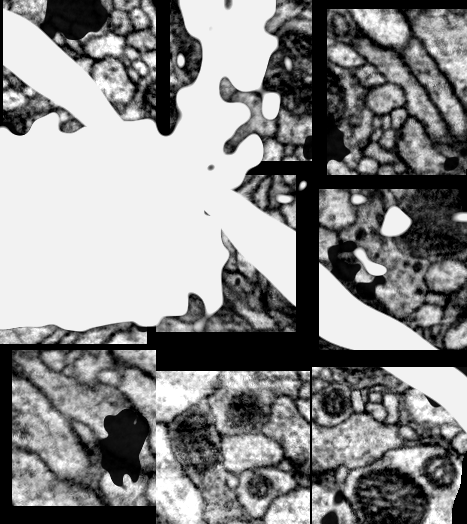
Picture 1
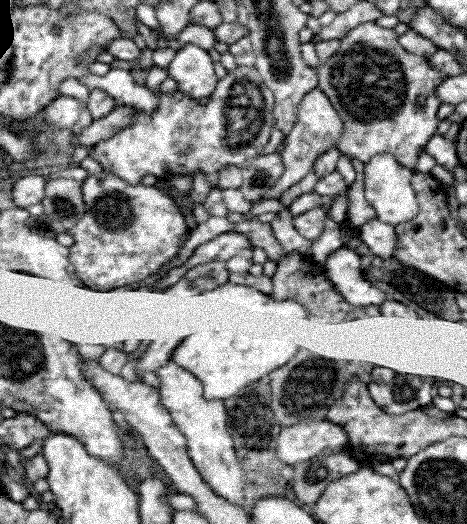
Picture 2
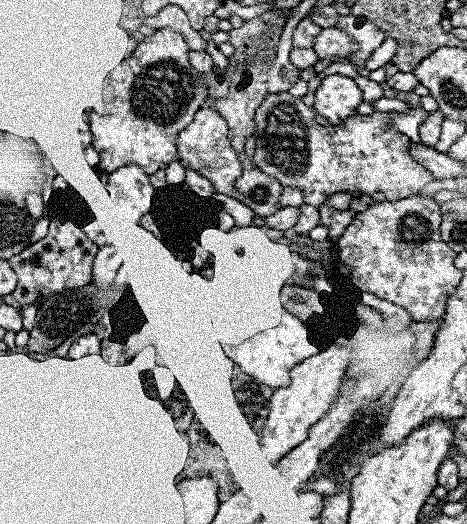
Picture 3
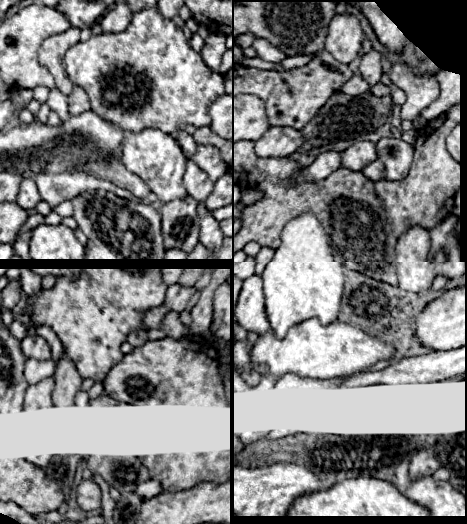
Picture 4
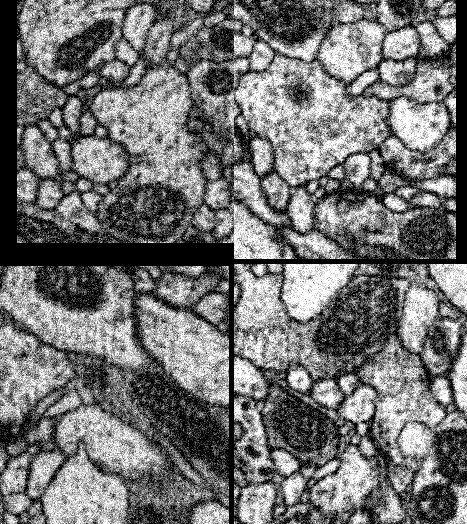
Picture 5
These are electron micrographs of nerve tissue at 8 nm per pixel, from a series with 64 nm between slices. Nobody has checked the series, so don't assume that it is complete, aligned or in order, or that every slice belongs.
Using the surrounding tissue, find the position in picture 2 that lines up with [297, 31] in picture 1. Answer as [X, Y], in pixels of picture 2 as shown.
[367, 39]

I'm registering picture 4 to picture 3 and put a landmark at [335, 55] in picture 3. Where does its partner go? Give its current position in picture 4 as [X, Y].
[12, 222]

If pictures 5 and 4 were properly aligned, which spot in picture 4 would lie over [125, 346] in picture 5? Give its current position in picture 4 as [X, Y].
[280, 485]

